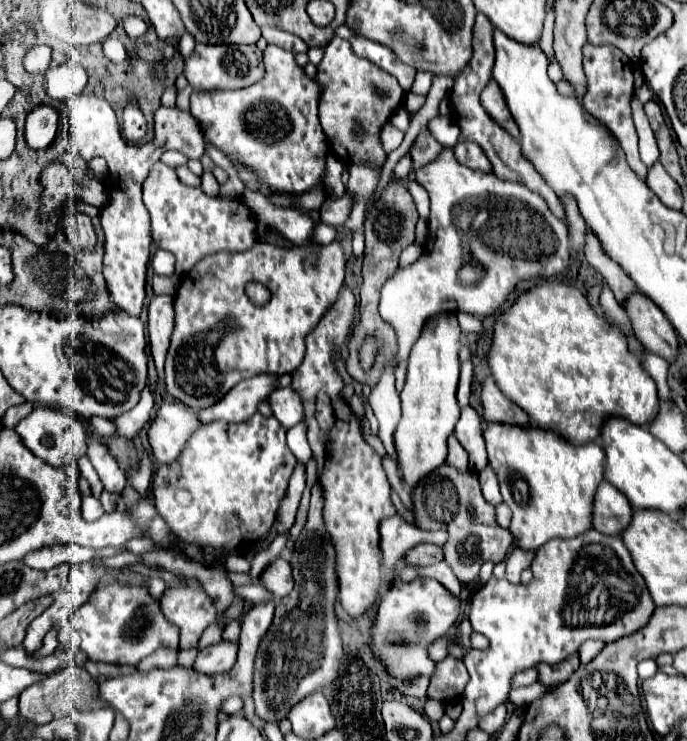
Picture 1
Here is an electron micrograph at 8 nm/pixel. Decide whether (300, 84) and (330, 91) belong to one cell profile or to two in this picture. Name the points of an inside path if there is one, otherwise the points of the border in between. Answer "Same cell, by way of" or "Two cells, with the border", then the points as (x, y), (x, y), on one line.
Two cells, with the border (313, 78), (320, 85), (318, 117), (320, 125), (325, 132), (330, 152)

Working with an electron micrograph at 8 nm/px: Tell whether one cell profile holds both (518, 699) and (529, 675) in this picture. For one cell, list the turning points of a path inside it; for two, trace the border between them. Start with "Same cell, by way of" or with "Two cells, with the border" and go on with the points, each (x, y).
Two cells, with the border (512, 687), (526, 687), (533, 685), (538, 681)

